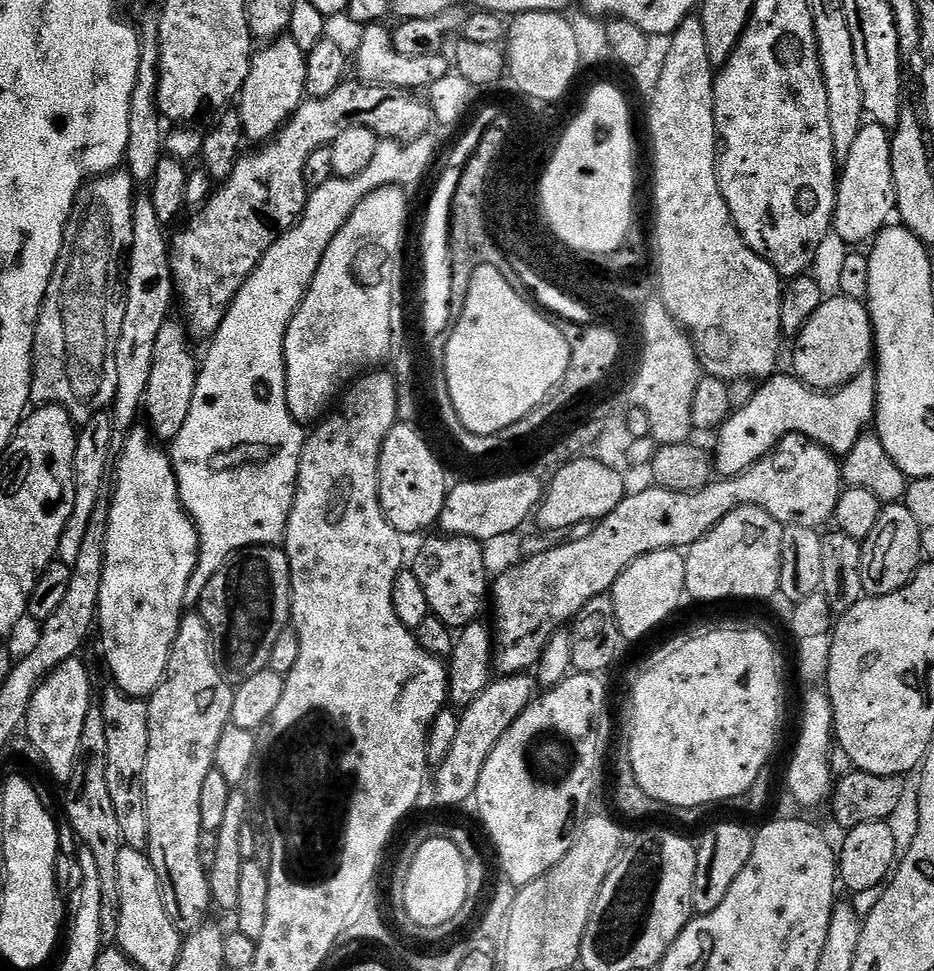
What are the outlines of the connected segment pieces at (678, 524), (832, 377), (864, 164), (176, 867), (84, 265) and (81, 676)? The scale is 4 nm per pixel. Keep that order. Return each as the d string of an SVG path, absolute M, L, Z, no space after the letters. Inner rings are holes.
M789 434L776 443L768 455L754 462L744 472L737 476L717 479L700 492L671 492L655 486L633 496L625 495L622 502L610 514L592 524L590 534L581 540L565 539L556 547L529 555L528 560L508 568L500 577L495 577L490 588L490 631L494 649L494 668L497 673L514 676L535 669L540 660L546 642L555 632L571 625L576 615L590 602L590 598L611 593L614 582L638 558L663 548L687 550L694 542L702 539L726 514L739 508L754 506L766 510L770 518L785 526L797 524L803 528L823 529L823 524L833 519L838 506L838 498L842 491L840 475L841 461L825 450L821 444L816 444L802 434Z
M839 294L829 295L795 337L792 371L809 388L821 392L839 390L873 363L875 346L876 335L872 333L867 303Z
M865 123L850 146L850 154L842 161L836 186L836 213L832 216L835 235L840 235L848 246L864 246L876 237L893 219L896 210L894 170L890 166L889 129L880 124Z
M188 610L180 617L180 625L178 626L178 634L172 643L170 650L170 658L168 659L168 669L164 675L164 681L156 687L156 691L152 693L147 701L148 717L150 718L150 746L146 754L146 774L144 775L144 793L146 794L146 814L150 818L150 842L148 843L148 856L154 862L154 870L158 870L158 882L162 890L162 902L166 906L166 914L170 914L170 918L176 923L176 927L181 933L187 934L195 932L209 919L208 908L213 907L212 895L210 894L210 886L208 885L208 873L202 866L202 858L198 858L198 838L202 831L200 823L202 822L202 781L205 780L206 774L210 774L210 770L216 762L216 751L218 750L218 738L222 738L222 730L230 723L232 718L232 693L233 685L229 684L224 676L216 668L216 663L212 657L212 643L210 642L210 634L206 622L200 617L199 611Z
M127 170L107 172L105 176L89 179L81 188L76 197L76 207L68 217L64 245L54 266L54 274L48 283L36 323L36 337L32 347L31 403L36 406L60 404L80 426L111 405L118 384L114 354L118 350L122 318L126 314L124 290L126 253L132 246L132 188L134 181Z
M80 658L59 664L34 690L34 698L28 707L26 735L32 744L32 752L44 759L49 774L60 782L72 777L78 758L78 741L82 739L82 722L86 722L92 703L92 680Z

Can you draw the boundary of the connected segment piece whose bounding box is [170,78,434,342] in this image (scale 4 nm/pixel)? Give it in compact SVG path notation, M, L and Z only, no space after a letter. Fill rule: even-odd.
M352 78L340 84L334 94L326 98L305 99L298 110L284 123L283 128L267 141L257 152L241 155L234 170L208 200L208 205L170 240L172 249L172 277L176 283L179 299L184 299L184 316L189 337L193 341L211 341L222 326L228 305L236 296L236 291L249 280L258 262L270 250L270 246L283 232L292 229L304 213L308 201L309 188L303 182L303 170L307 159L320 147L331 146L348 128L369 128L385 140L407 142L429 135L434 117L427 103L419 95L406 88L387 88L381 84L366 84Z

